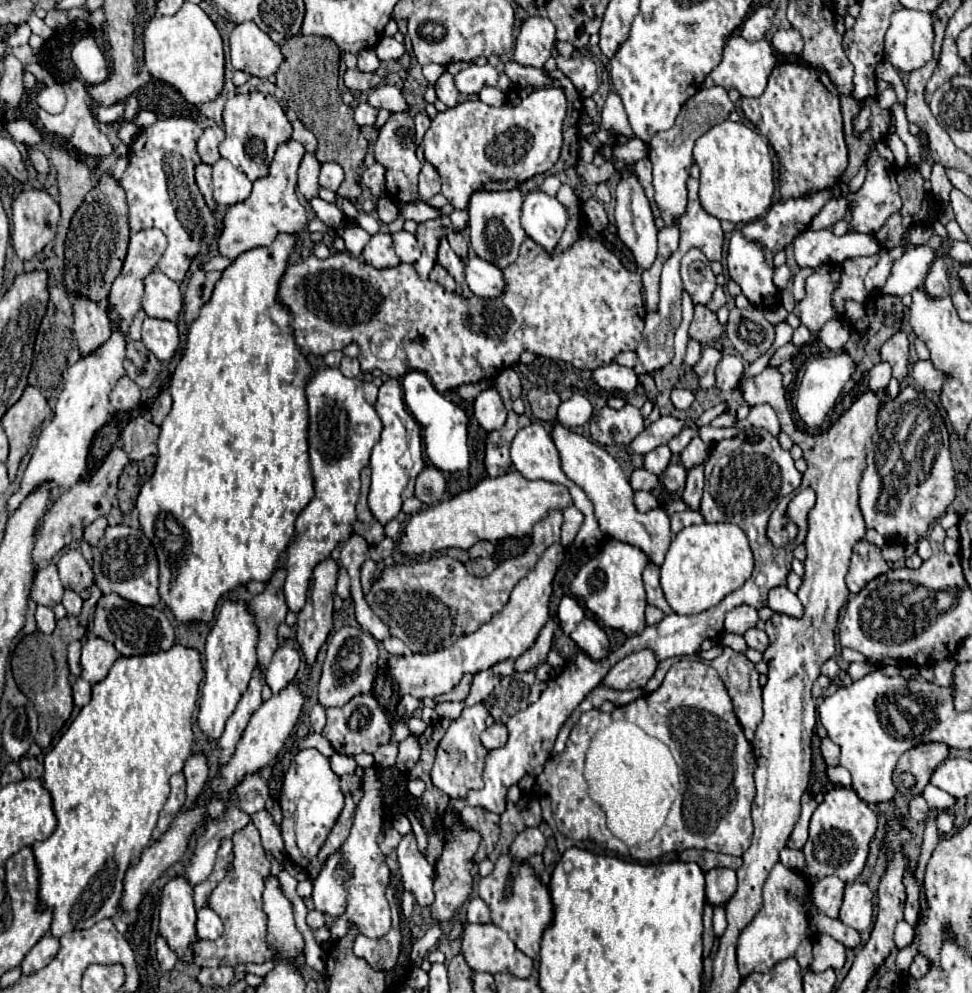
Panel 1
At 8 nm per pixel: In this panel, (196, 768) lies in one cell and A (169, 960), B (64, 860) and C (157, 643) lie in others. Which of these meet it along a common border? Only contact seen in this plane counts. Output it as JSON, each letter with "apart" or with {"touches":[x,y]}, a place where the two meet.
{"A":"apart","B":{"touches":[186,761]},"C":"apart"}

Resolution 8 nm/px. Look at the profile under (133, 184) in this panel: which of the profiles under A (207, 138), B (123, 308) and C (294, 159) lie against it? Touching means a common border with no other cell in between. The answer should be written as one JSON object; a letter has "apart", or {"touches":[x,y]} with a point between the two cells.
{"A":{"touches":[196,147]},"B":{"touches":[164,236]},"C":{"touches":[217,236]}}

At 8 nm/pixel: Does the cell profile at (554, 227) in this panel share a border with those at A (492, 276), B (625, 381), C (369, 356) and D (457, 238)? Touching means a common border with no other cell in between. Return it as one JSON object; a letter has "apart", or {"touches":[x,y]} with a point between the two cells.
{"A":"apart","B":"apart","C":{"touches":[539,245]},"D":"apart"}

